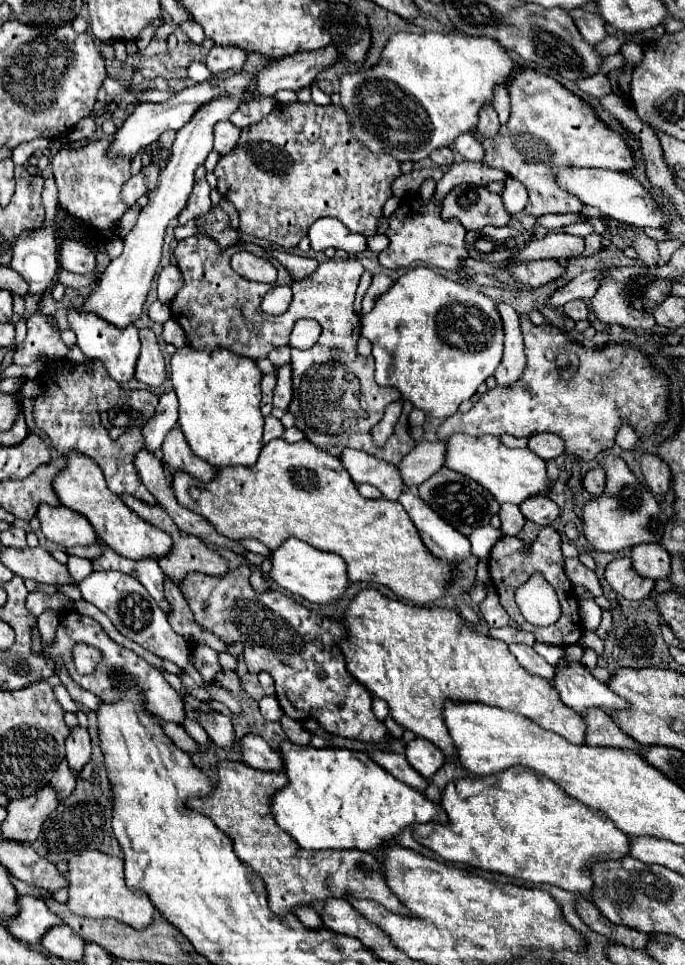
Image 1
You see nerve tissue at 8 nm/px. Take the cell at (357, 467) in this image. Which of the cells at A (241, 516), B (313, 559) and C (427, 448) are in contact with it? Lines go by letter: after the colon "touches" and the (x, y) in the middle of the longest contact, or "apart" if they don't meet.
A: touches (347, 471)
B: apart
C: touches (401, 476)

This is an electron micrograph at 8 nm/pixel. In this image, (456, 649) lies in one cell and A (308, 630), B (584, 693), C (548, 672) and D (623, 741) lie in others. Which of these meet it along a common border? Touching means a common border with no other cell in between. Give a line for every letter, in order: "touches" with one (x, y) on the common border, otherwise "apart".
A: touches (346, 664)
B: touches (563, 701)
C: touches (524, 668)
D: touches (586, 727)

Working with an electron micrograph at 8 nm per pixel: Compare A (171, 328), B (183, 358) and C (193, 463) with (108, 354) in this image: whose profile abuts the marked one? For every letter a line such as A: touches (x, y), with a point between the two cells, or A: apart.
A: apart
B: apart
C: apart

